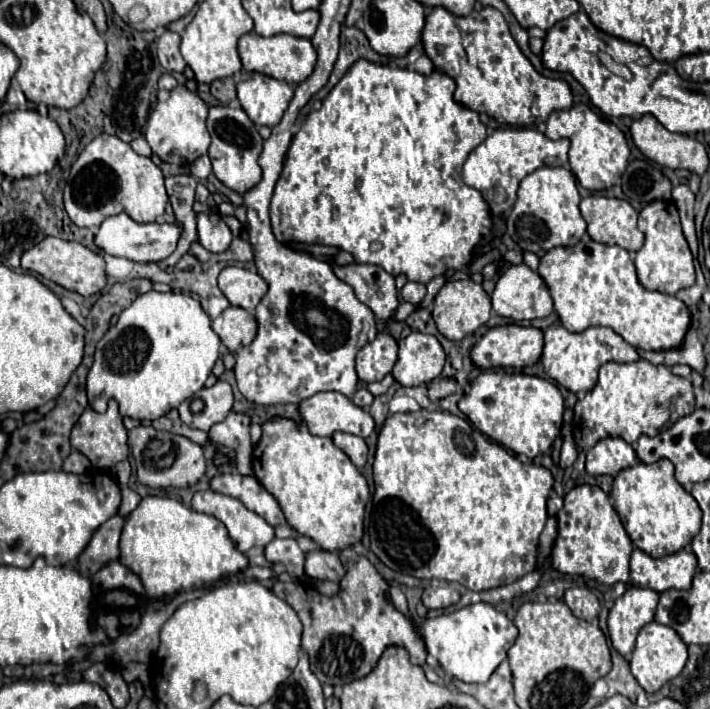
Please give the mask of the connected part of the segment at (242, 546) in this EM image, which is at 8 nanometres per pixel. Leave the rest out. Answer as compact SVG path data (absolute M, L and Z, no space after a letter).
M215 490L195 492L193 510L219 518L241 552L247 552L253 546L267 546L275 538L275 528L233 496L219 494Z

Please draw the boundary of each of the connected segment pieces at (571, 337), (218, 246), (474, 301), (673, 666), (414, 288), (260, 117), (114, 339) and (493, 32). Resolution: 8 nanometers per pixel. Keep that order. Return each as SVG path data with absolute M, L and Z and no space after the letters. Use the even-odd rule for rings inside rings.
M553 324L545 330L545 348L543 348L543 368L545 372L563 388L571 392L589 392L597 384L597 372L607 362L635 362L639 360L637 350L627 344L615 330L595 326L585 332L569 332L561 324Z
M217 212L197 214L197 234L201 246L205 246L209 252L225 252L233 240L229 226Z
M451 280L447 282L433 302L433 320L439 332L449 340L463 340L467 334L483 326L491 316L491 298L481 284L473 280Z
M651 622L641 628L637 636L637 646L631 656L631 672L645 692L657 692L665 682L673 680L677 672L683 670L685 662L687 662L687 644L671 626L661 626L659 622Z
M407 282L407 284L401 288L401 296L403 296L403 300L417 304L417 302L421 302L423 296L425 296L425 284Z
M241 72L237 96L243 110L255 124L273 128L287 110L293 98L293 88L287 82L259 72Z
M147 292L141 294L129 308L125 308L113 328L99 340L95 362L87 374L89 406L97 412L107 410L109 400L117 400L121 416L135 420L155 420L177 408L185 398L191 398L203 388L215 360L219 358L221 340L211 328L211 318L201 308L201 302L181 292Z
M441 6L433 8L425 20L423 48L435 70L455 80L455 100L475 112L489 114L497 122L511 126L541 124L551 112L571 108L569 84L561 78L541 76L533 68L513 40L503 14L493 6L469 16L455 16Z

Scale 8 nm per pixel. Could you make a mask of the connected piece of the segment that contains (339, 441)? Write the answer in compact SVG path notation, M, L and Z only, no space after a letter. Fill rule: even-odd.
M337 432L331 438L333 438L335 446L339 446L351 458L351 462L357 468L363 468L367 464L367 452L369 452L369 448L367 448L367 444L365 444L363 438L353 436L353 434L345 434L345 432Z

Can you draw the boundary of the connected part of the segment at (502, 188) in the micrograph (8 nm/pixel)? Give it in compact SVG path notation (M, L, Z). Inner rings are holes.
M497 128L489 134L465 160L463 182L477 188L493 214L507 212L517 198L521 180L541 166L565 166L569 152L569 140L549 140L535 128Z

